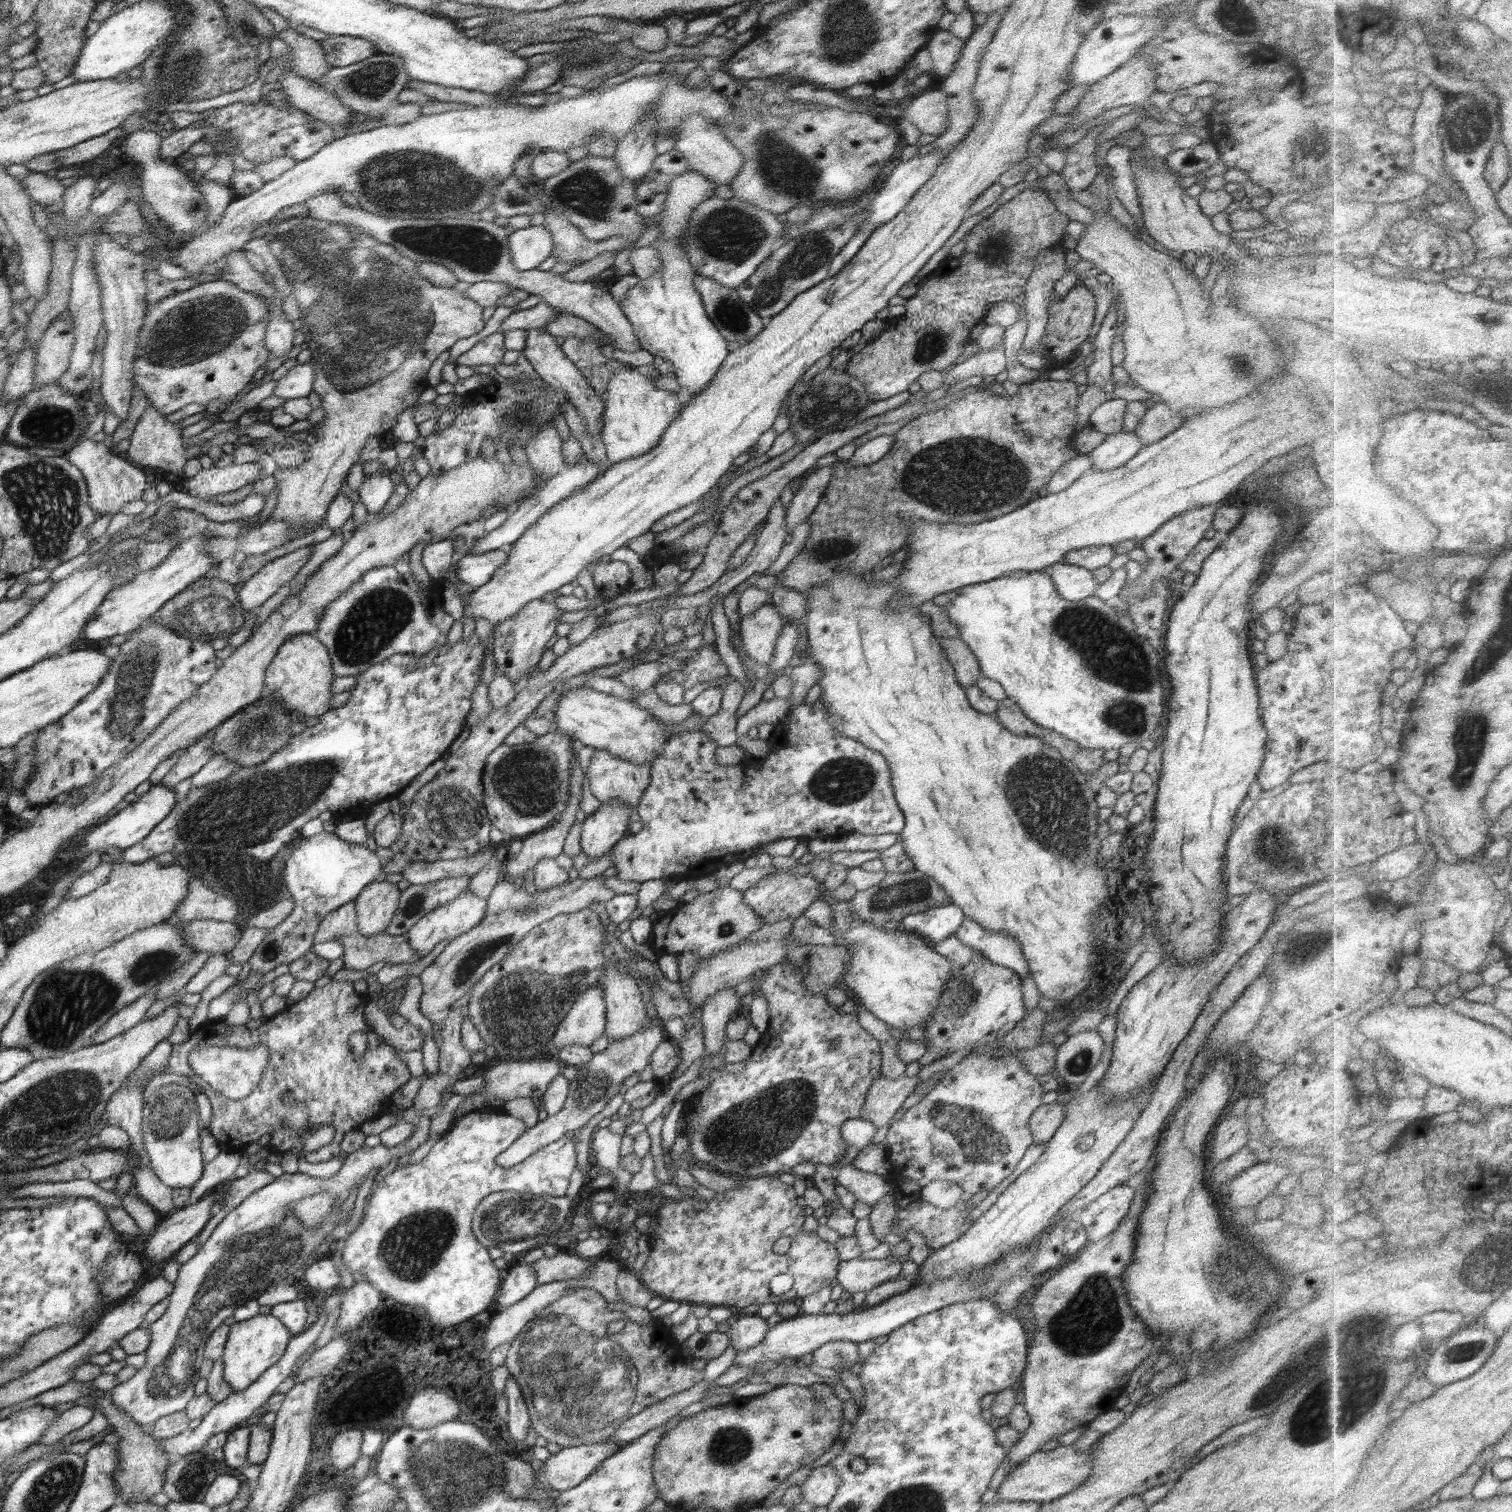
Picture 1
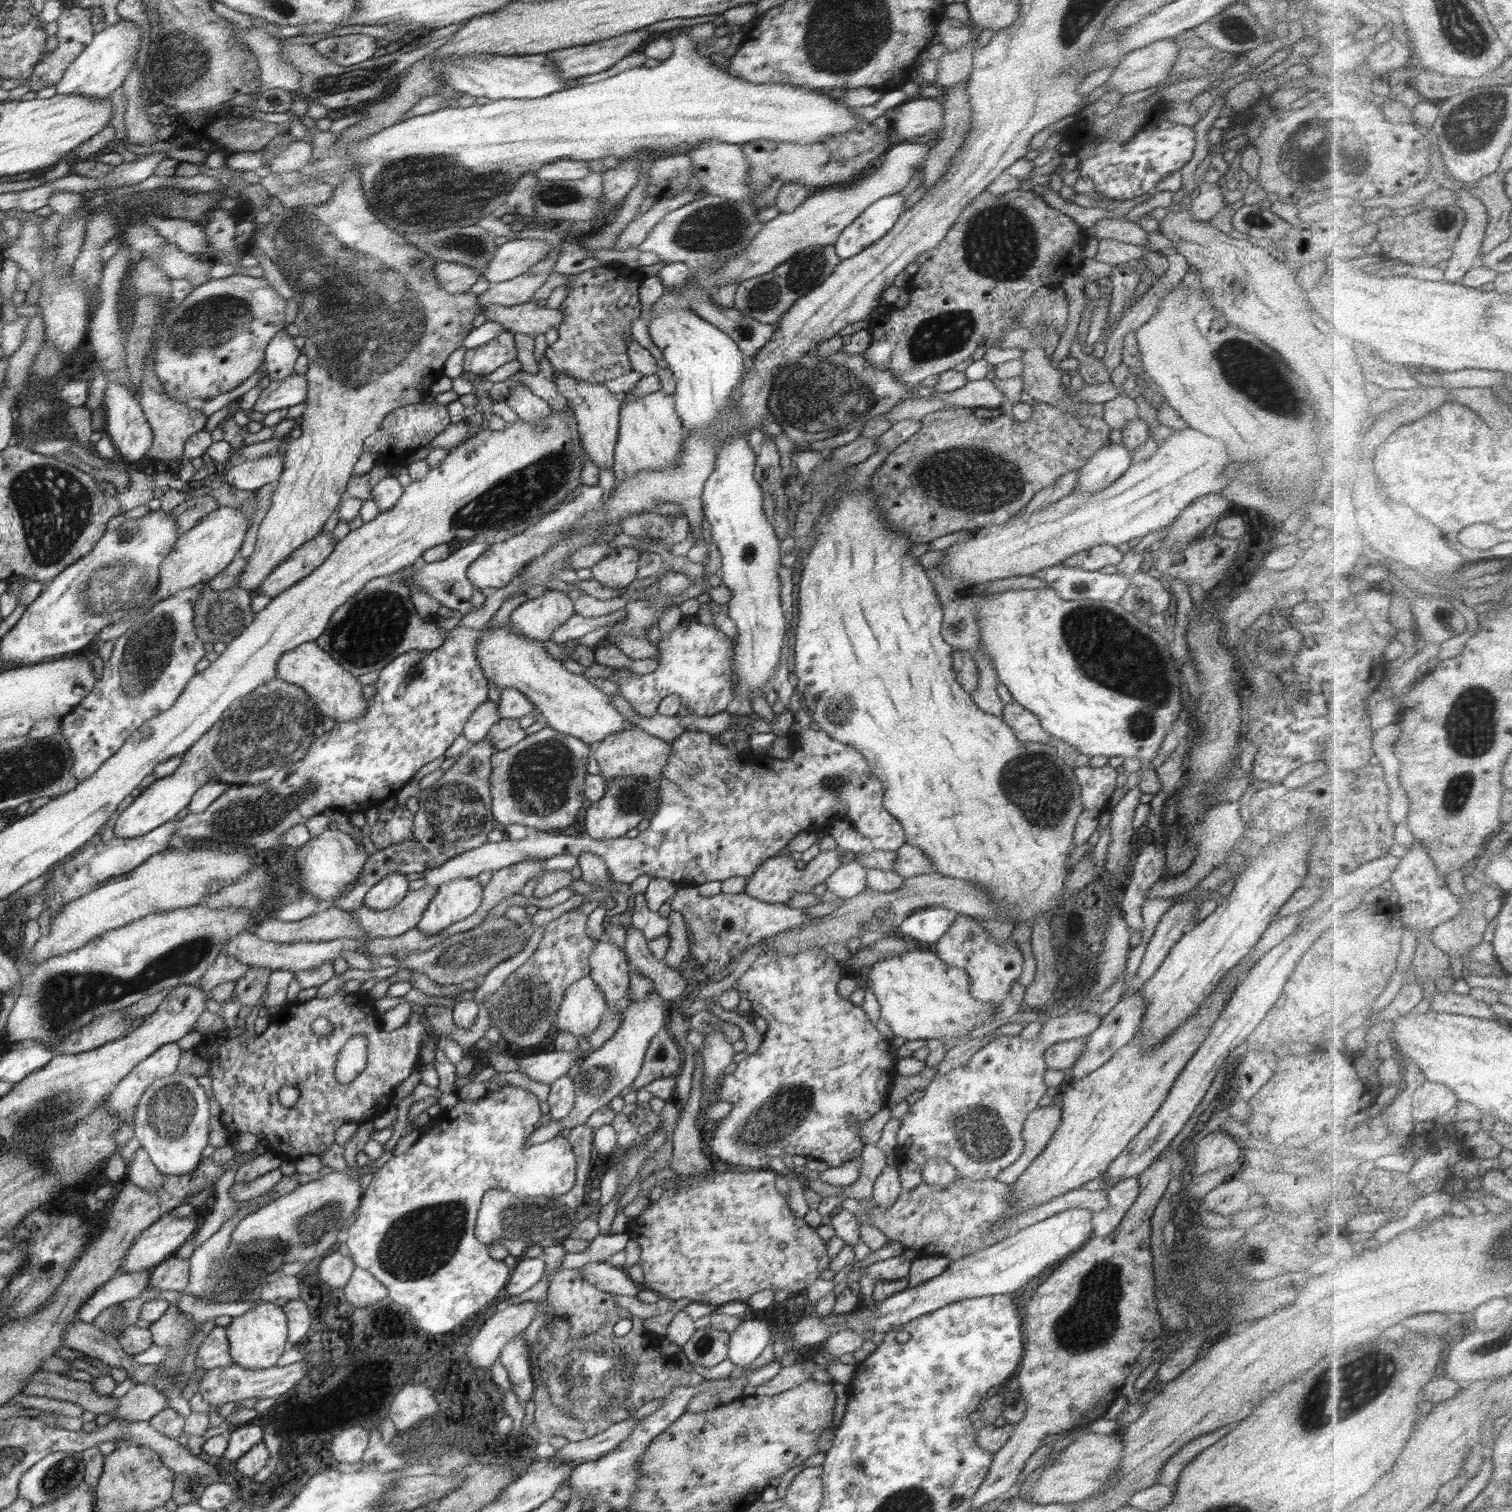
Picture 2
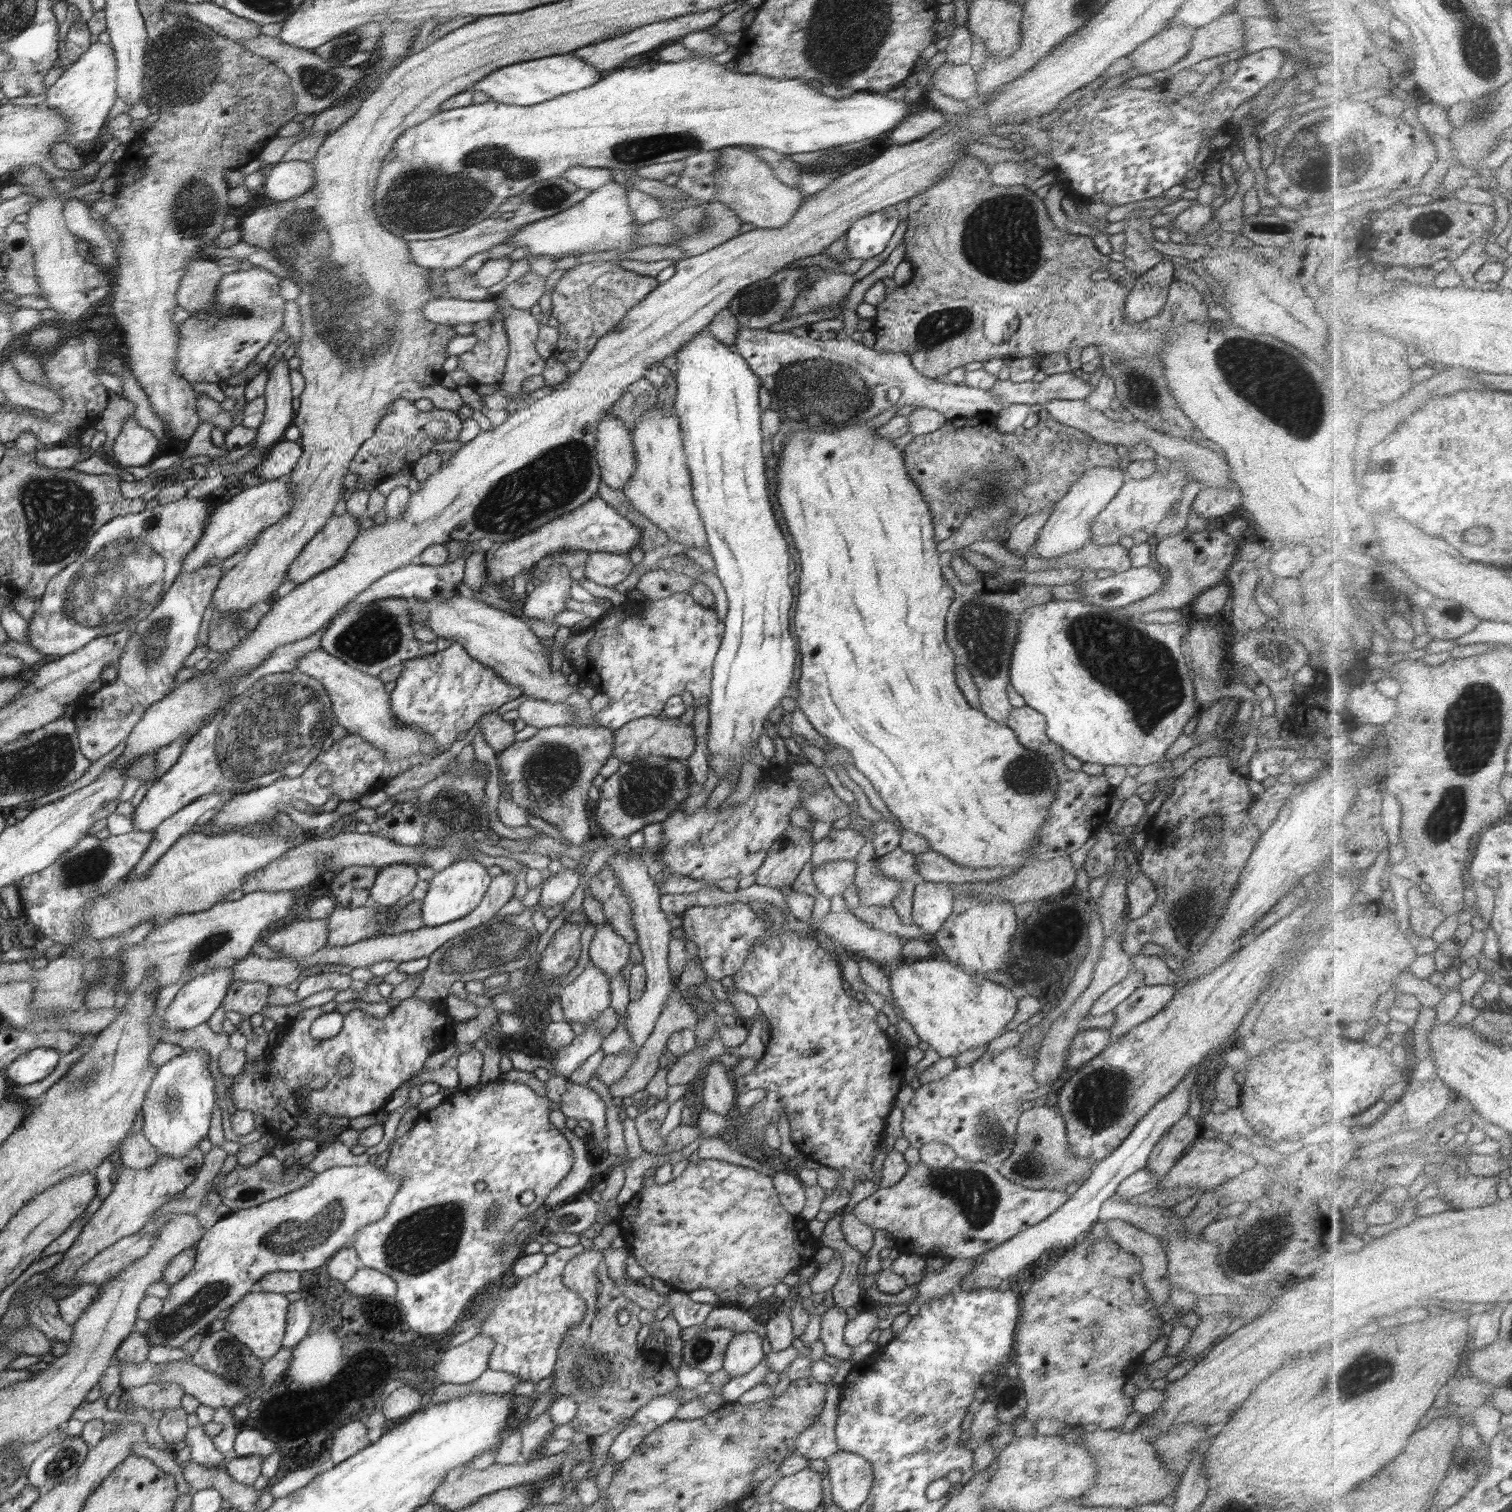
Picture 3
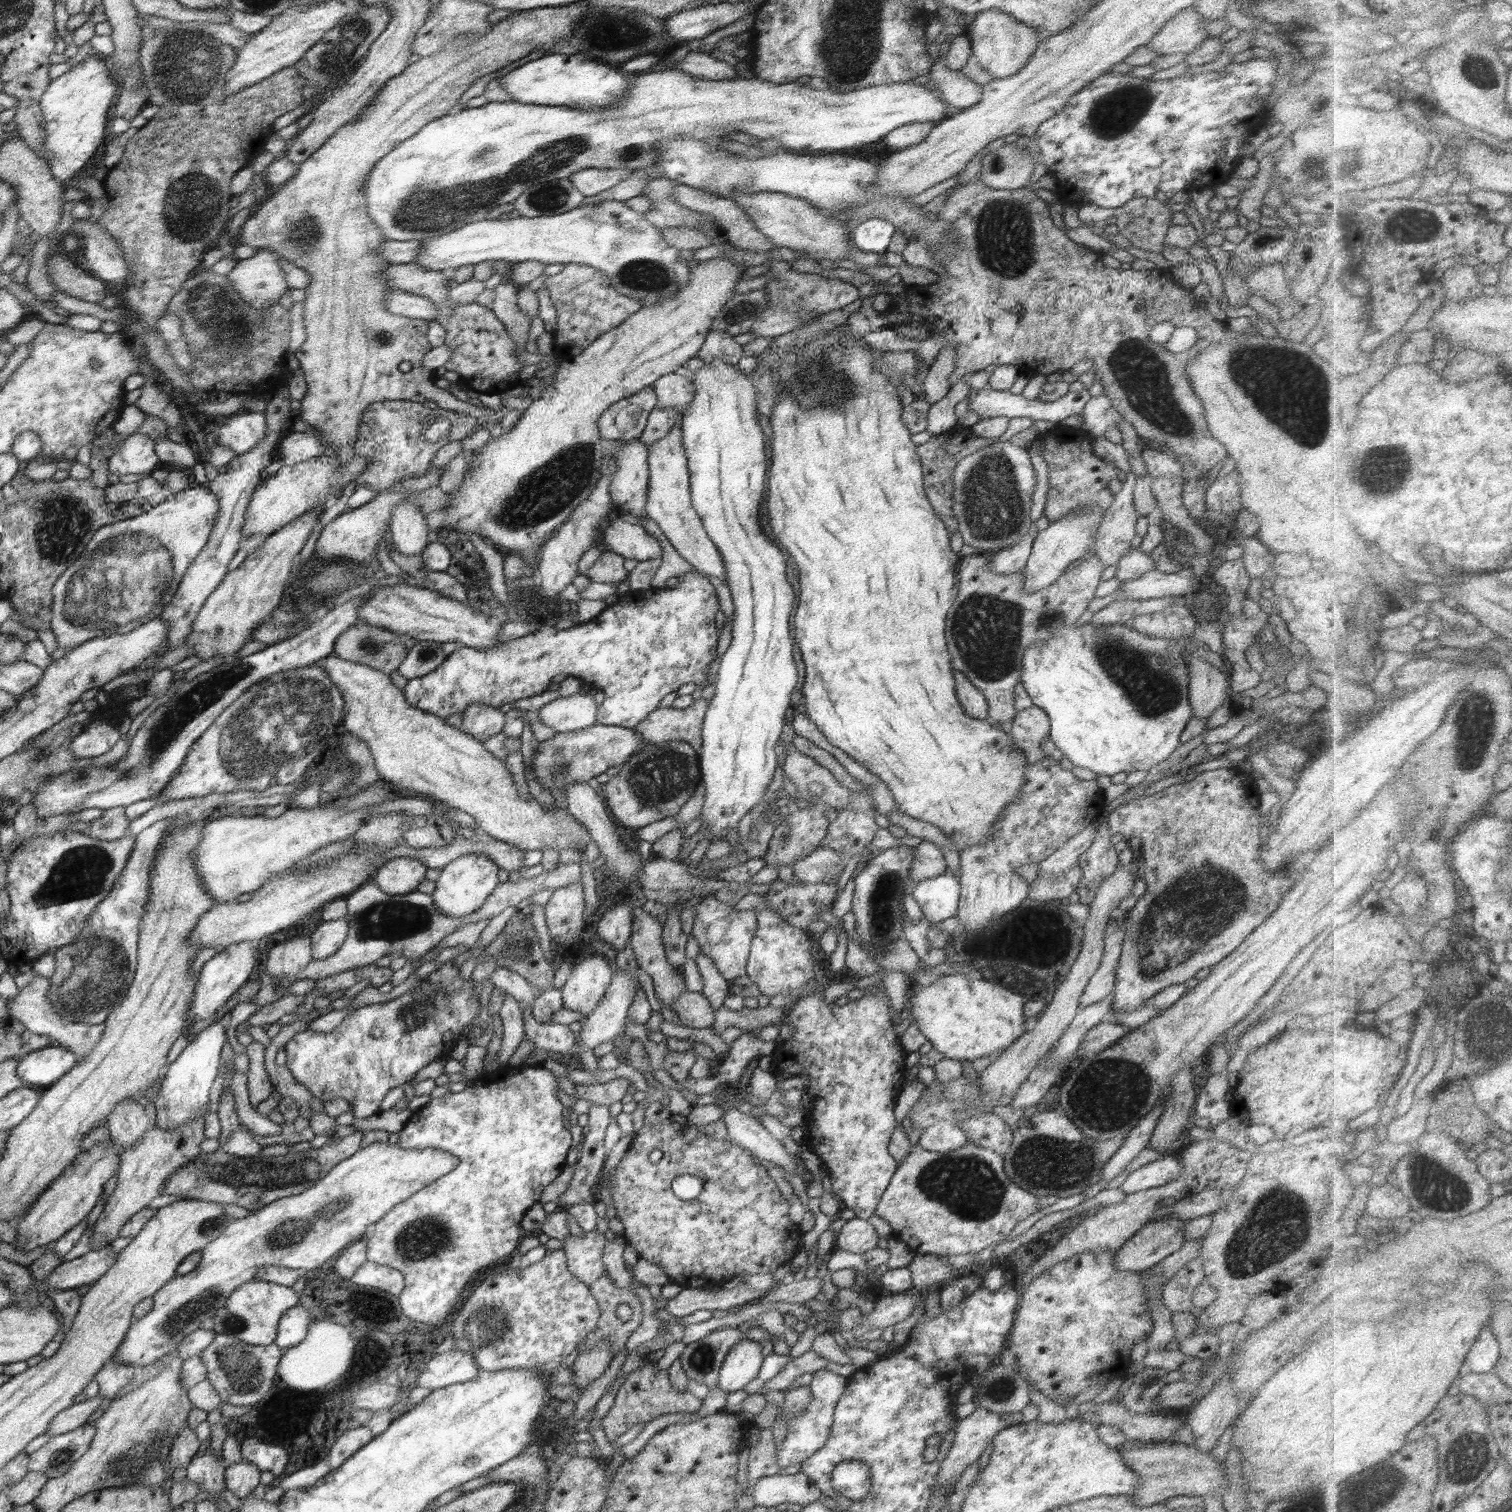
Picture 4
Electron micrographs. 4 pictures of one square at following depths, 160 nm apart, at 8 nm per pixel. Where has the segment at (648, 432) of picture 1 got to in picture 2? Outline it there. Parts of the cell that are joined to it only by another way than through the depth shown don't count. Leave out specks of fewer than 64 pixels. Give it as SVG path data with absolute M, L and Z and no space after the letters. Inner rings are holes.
M662 389L639 397L624 395L620 396L618 436L611 466L617 480L638 471L675 467L684 440L684 426L675 409L674 395L666 394Z

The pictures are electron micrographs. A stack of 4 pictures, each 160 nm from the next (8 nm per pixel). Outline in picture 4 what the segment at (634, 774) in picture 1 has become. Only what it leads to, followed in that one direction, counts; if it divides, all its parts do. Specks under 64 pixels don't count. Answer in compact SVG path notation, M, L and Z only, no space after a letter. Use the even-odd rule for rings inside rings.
M702 697L682 710L658 707L633 729L645 742L682 740L698 751L702 746L701 730L708 705L708 700Z

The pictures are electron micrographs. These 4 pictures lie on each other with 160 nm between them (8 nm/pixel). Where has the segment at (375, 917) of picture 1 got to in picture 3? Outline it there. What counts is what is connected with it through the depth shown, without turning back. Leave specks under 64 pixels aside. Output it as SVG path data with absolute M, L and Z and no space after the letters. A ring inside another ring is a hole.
M410 864L383 866L370 891L371 902L380 907L395 906L402 897L411 896L418 880L416 867Z

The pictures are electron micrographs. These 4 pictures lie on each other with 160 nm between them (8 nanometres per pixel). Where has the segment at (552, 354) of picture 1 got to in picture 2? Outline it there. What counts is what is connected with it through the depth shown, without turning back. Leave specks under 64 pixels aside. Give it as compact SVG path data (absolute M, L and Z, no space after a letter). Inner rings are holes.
M556 370L553 372L553 381L556 383L559 394L573 408L577 431L585 454L600 469L606 467L611 469L614 464L614 447L618 436L620 396L612 393L604 384L589 383Z

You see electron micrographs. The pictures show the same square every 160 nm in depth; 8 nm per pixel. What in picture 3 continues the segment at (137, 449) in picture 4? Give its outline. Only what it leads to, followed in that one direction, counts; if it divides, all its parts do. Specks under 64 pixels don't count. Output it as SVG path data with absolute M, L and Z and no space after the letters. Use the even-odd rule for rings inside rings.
M134 417L124 422L113 444L112 460L118 467L144 466L158 452L159 440L149 429L140 426Z

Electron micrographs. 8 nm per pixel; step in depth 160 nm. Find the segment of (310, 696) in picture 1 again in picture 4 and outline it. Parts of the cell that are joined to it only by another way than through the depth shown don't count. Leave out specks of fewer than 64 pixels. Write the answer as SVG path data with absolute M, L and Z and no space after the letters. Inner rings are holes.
M334 654L318 663L324 665L330 680L333 680L336 687L341 688L342 695L345 696L342 730L357 736L368 745L382 781L394 785L395 789L407 788L421 797L428 796L436 800L441 807L467 812L476 821L478 832L486 833L496 840L510 843L522 850L543 850L547 846L559 852L562 848L579 850L579 847L586 848L591 841L584 825L580 825L580 822L557 803L556 809L550 812L543 809L534 797L530 801L522 799L518 795L510 771L506 769L506 763L488 751L482 740L448 725L444 718L436 714L430 714L429 711L420 710L410 704L404 690L394 686L389 674L362 663L338 658Z

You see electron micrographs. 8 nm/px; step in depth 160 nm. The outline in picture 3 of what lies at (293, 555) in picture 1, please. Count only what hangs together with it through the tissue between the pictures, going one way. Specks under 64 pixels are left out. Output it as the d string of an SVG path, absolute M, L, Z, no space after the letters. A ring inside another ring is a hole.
M347 512L342 516L334 515L334 518L329 518L322 532L305 546L304 552L294 562L288 580L295 585L303 584L316 574L330 570L344 556L348 556L348 547L354 544L354 539L362 531L358 528L358 519L359 517Z

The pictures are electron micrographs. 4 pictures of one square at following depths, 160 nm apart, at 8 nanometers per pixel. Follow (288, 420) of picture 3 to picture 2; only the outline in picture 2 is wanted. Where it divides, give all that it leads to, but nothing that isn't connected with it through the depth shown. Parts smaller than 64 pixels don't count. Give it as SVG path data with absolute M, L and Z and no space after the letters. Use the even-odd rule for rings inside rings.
M286 329L279 330L265 350L267 376L272 380L280 380L294 373L294 364L300 356L294 339L286 333Z

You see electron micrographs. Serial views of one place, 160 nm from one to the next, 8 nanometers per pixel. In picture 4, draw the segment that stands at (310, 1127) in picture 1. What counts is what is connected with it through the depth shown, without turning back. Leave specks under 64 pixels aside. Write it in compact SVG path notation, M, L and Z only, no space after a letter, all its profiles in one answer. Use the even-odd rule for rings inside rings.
M448 961L445 964L442 964L440 969L432 972L427 979L422 979L422 982L422 986L417 987L414 991L410 991L410 993L407 992L400 997L396 997L396 999L391 1000L390 1002L386 1001L385 1003L371 1004L353 1010L350 1014L346 1015L346 1018L342 1020L342 1023L340 1023L336 1029L328 1034L318 1033L316 1030L311 1029L298 1032L298 1034L294 1035L294 1038L285 1045L286 1057L288 1058L286 1060L285 1068L290 1070L290 1073L294 1076L294 1079L297 1082L306 1086L306 1088L312 1092L314 1097L319 1098L323 1102L334 1100L336 1098L346 1100L348 1105L352 1106L352 1115L354 1115L355 1118L366 1119L376 1114L376 1112L380 1112L380 1103L382 1103L382 1100L384 1100L384 1097L386 1097L386 1094L388 1094L392 1088L396 1088L397 1086L400 1086L400 1084L404 1084L404 1082L408 1083L408 1080L412 1080L414 1074L416 1074L418 1070L422 1070L424 1066L428 1066L431 1062L434 1063L434 1060L436 1060L442 1052L446 1052L446 1050L452 1051L453 1047L456 1045L456 1041L465 1033L466 1026L473 1026L474 1018L480 1013L481 1002L479 1002L479 998L477 1001L476 995L473 993L473 988L476 982L474 983L471 979L466 981L461 979L459 977L459 967L454 966L451 962ZM374 1027L381 1029L380 1038L374 1038L371 1035L372 1028Z

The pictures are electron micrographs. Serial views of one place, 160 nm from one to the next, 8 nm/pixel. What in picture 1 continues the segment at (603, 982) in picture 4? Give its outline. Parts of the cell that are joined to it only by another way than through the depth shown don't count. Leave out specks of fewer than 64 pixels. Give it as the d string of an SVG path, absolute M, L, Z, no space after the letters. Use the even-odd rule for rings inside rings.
M593 985L575 998L572 1008L561 1020L551 1042L558 1051L569 1045L591 1047L605 1034L605 1016L603 990Z

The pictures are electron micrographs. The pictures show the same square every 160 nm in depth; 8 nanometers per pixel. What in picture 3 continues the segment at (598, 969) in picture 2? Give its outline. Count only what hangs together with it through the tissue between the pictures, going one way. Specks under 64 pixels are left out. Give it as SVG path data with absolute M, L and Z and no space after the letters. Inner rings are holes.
M609 925L597 927L589 948L591 963L597 966L608 979L621 973L630 962L630 943L614 932Z

